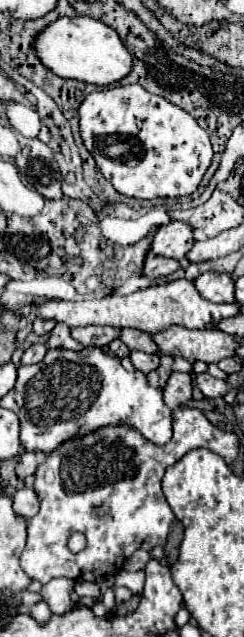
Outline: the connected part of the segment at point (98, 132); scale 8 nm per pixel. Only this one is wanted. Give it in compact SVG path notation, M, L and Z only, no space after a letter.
M137 83L89 93L79 105L79 129L85 147L97 161L97 169L125 197L155 199L191 195L197 191L205 171L213 161L207 129L203 129L187 111L183 111L175 103L149 93Z

